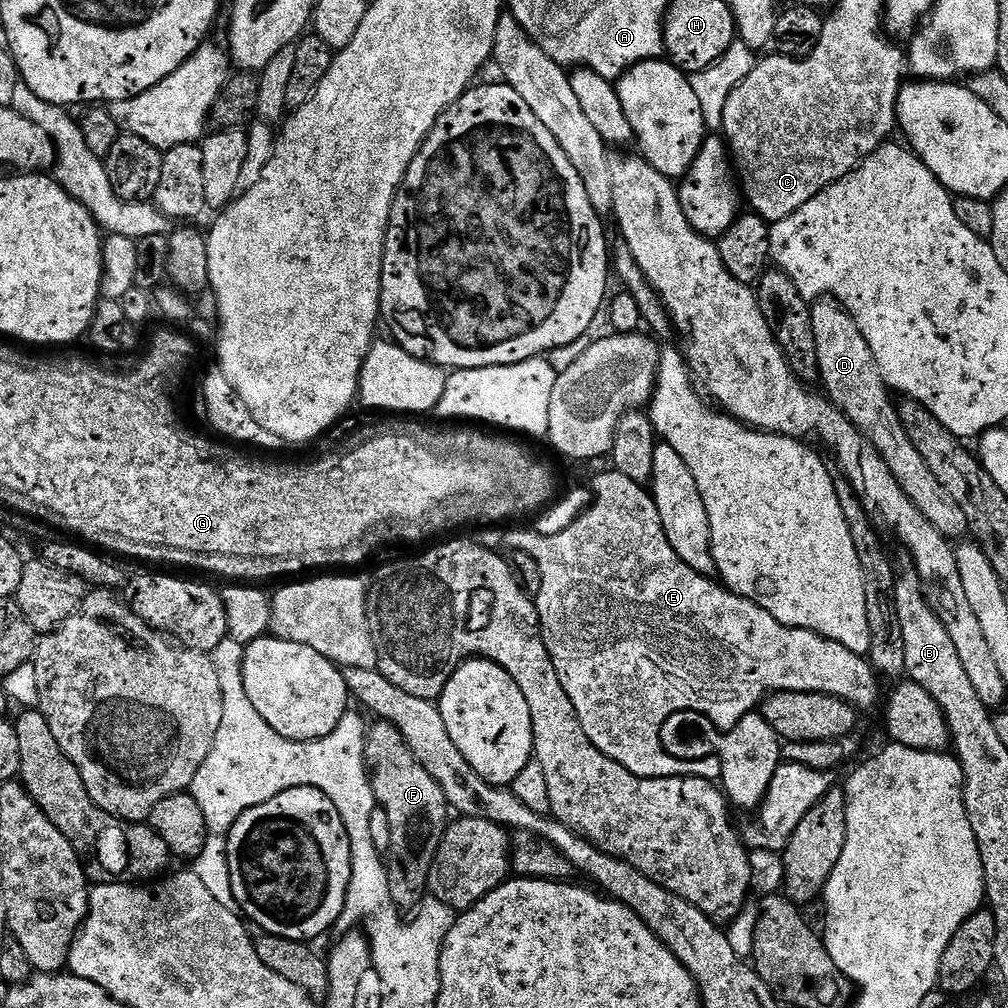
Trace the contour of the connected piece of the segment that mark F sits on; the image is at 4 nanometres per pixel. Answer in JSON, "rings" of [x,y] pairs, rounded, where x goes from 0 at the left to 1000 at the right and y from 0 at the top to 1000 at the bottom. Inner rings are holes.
{"rings":[[[373,714],[370,719],[361,731],[361,756],[365,759],[374,799],[387,814],[387,839],[383,846],[387,891],[395,903],[413,903],[426,888],[427,859],[446,816],[444,793],[438,788],[438,780],[427,772],[423,760],[411,752],[390,718]]]}

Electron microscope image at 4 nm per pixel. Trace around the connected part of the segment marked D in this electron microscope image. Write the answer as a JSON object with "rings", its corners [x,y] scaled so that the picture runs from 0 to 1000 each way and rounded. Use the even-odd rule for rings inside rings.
{"rings":[[[815,294],[805,299],[806,322],[808,323],[808,343],[812,351],[813,364],[813,380],[817,381],[816,388],[848,425],[865,439],[867,446],[883,462],[883,470],[891,474],[891,482],[899,488],[899,494],[915,506],[919,518],[927,522],[935,531],[941,534],[957,531],[960,528],[960,515],[954,510],[954,502],[946,498],[945,492],[938,487],[927,474],[923,462],[915,455],[915,450],[907,443],[907,438],[899,432],[899,427],[893,418],[893,406],[886,390],[877,380],[871,367],[871,359],[867,351],[863,351],[863,343],[859,343],[859,335],[855,335],[855,327],[826,294]]]}

